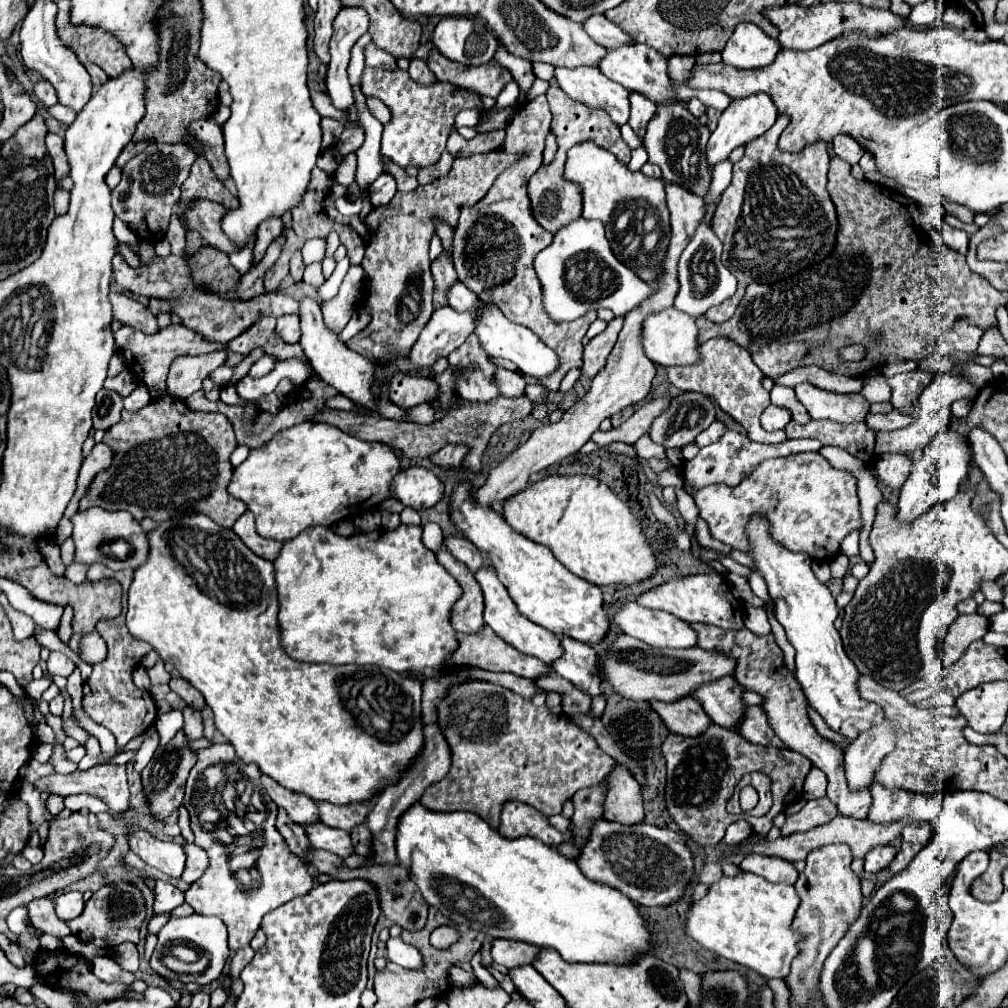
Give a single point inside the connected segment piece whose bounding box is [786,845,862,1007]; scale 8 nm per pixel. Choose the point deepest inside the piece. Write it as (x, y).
(830, 899)

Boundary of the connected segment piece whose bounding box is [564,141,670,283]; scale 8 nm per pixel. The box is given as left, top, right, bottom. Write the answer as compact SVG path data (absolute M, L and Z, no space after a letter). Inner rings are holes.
M594 141L578 143L568 151L564 177L582 189L582 217L598 219L606 227L606 237L614 255L630 267L642 281L650 283L662 273L662 259L670 241L670 215L664 199L664 183L660 179L644 177L640 171L630 171L610 151L598 147ZM650 213L654 227L646 229L644 221ZM650 233L650 249L646 247Z

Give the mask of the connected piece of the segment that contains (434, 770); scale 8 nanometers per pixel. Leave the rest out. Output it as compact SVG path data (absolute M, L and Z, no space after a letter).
M430 723L426 725L424 729L424 735L426 735L426 747L424 747L424 753L414 761L414 765L408 769L408 773L404 773L404 777L400 779L400 783L392 785L390 789L386 787L384 793L378 797L374 809L370 811L368 815L368 829L372 831L372 837L374 837L374 857L370 859L372 863L376 865L384 865L384 863L396 863L396 825L400 821L400 813L404 813L406 809L410 809L414 803L420 801L424 789L428 789L430 785L434 785L436 781L444 779L448 769L450 769L450 749L448 749L448 741L444 741L444 733L440 733L440 725L436 723Z

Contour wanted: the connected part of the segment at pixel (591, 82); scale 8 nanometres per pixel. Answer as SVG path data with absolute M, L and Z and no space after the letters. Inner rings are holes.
M556 67L556 81L560 89L574 101L592 109L604 109L616 125L628 123L628 89L604 77L596 67L560 69Z

